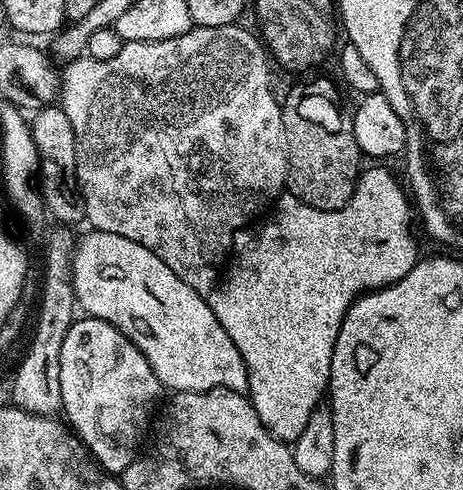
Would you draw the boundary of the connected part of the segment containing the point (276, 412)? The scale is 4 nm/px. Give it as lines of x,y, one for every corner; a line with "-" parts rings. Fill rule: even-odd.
376,164
373,166
376,166
373,170
365,169
361,173
350,200
341,210
310,208
310,204
298,200
293,194
287,192
281,194
274,203
275,209
271,211
271,214
273,213
272,218
265,217
263,219
265,222
261,224
260,230
245,228
236,233
232,240
230,265
223,271
218,282
218,288
213,289
207,295
214,316
218,316
222,328
226,328
230,340
234,340
234,344
248,369
248,389
246,391
248,401
251,402
254,412
258,412
258,420
262,420
265,428
281,442
291,444
295,442
298,436
302,436
302,428
306,428
306,424
310,420
310,412
314,412
316,407
321,405
323,398
320,397
325,397
330,380
330,364
334,356
334,344
338,340
338,332
342,328
342,320
346,316
346,312
361,294
367,294
370,290
381,290
383,286
389,286
402,280
402,276
406,276
406,272
410,272
410,268
416,265
418,261
416,242
412,239
411,232
408,231
408,225
412,222
411,216
408,215
408,206
410,210
409,195
402,185
401,179
399,182
390,171
383,170
380,167
383,165

